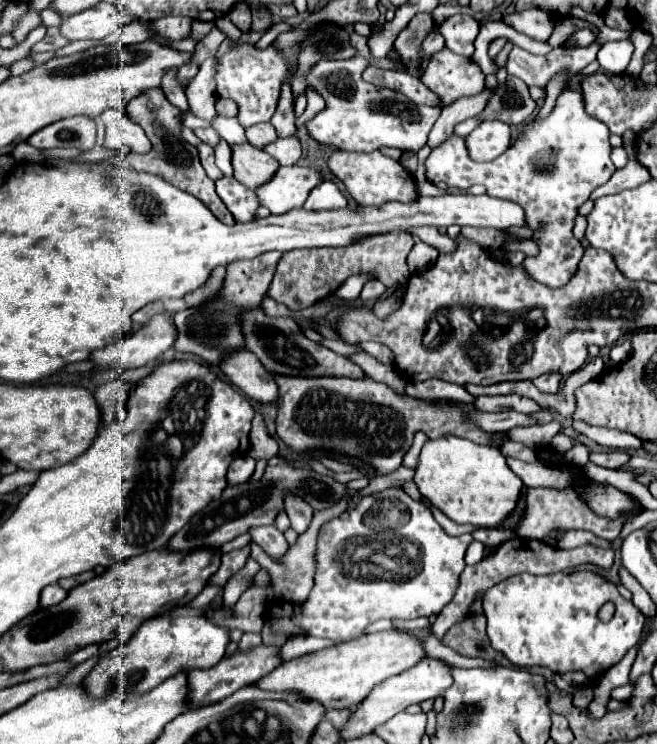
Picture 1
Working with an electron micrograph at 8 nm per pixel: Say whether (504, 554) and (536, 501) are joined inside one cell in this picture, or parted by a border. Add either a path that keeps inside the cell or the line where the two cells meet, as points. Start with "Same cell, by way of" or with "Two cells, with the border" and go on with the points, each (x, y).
Two cells, with the border (514, 535), (532, 540), (543, 540)

